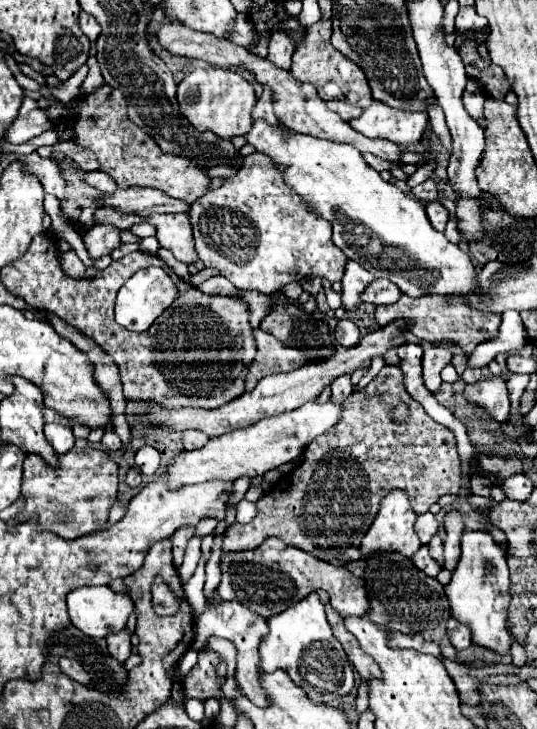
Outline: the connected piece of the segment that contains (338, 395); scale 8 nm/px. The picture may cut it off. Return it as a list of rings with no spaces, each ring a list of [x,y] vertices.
[[[339,376],[339,378],[333,382],[333,386],[331,386],[331,400],[333,400],[335,404],[339,404],[339,402],[343,402],[351,392],[353,392],[353,384],[351,384],[349,376]]]

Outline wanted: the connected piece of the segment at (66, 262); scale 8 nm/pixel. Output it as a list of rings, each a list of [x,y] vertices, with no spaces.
[[[65,252],[65,254],[61,254],[61,268],[63,268],[63,272],[65,272],[69,278],[83,278],[83,272],[85,272],[85,266],[83,266],[83,262],[77,258],[75,252]]]

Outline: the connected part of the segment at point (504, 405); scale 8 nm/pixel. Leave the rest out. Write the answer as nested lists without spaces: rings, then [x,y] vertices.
[[[495,376],[491,380],[483,380],[477,384],[469,384],[463,392],[465,400],[483,408],[493,420],[507,422],[509,418],[509,392],[505,382]]]

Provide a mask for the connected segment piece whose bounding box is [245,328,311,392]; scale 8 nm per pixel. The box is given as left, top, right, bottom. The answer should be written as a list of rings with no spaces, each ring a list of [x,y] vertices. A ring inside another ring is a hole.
[[[253,330],[255,342],[257,342],[257,356],[249,366],[249,372],[245,376],[245,390],[251,392],[257,382],[269,374],[277,372],[291,372],[311,361],[311,356],[307,350],[297,350],[281,344],[275,336],[263,332],[263,330]]]

